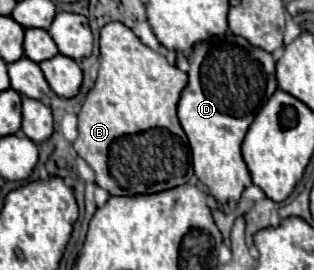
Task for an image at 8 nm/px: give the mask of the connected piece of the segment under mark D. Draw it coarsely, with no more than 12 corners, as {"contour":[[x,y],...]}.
{"contour":[[233,33],[193,45],[177,105],[221,203],[251,185],[241,141],[277,89]]}

